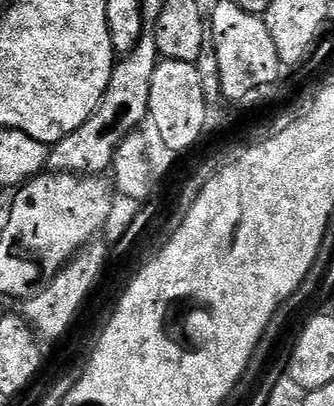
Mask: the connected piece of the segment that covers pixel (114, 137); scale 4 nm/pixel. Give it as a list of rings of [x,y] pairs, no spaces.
[[[144,33],[140,43],[123,61],[113,66],[110,84],[90,120],[49,149],[47,169],[53,174],[107,175],[113,169],[116,150],[124,138],[140,128],[148,118],[150,86],[154,80],[154,70],[161,60],[155,33]]]

